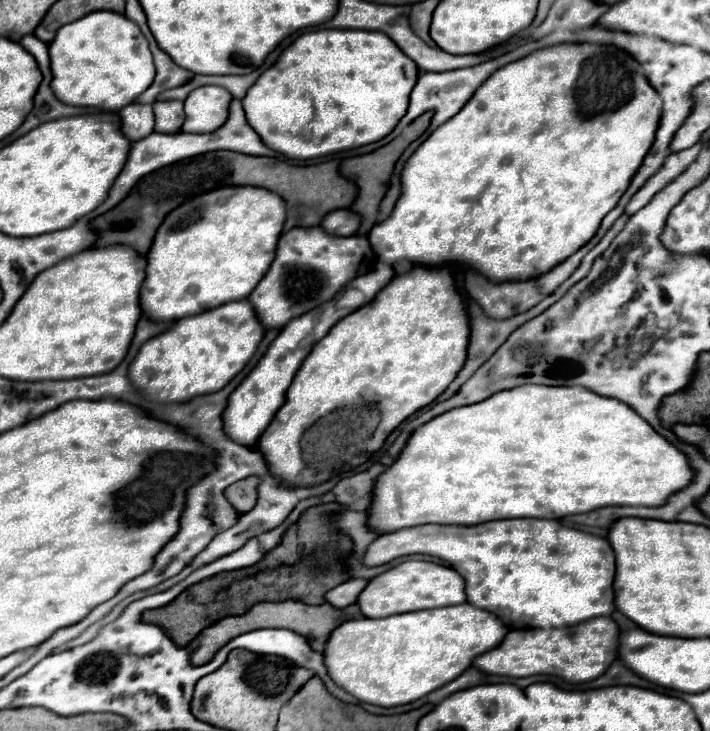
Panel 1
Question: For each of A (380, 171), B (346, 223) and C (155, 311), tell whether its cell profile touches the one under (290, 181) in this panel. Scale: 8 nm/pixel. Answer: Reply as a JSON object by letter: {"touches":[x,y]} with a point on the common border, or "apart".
{"A":{"touches":[351,179]},"B":{"touches":[332,211]},"C":{"touches":[216,189]}}

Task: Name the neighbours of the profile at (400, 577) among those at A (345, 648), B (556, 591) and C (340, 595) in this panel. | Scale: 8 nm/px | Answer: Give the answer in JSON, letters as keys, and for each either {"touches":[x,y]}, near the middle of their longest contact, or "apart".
{"A":{"touches":[413,611]},"B":{"touches":[462,578]},"C":{"touches":[361,591]}}

